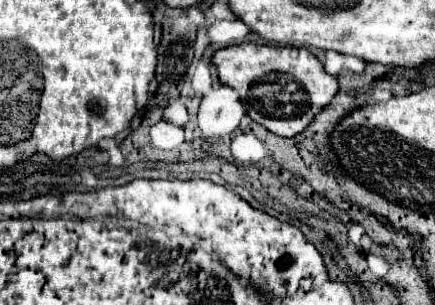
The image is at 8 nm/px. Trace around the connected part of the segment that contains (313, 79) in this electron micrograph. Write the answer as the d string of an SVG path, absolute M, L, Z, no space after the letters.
M240 44L240 46L226 46L216 50L212 56L212 64L218 70L218 78L222 84L234 88L240 92L242 104L246 106L246 114L268 128L270 132L278 136L292 138L294 134L300 134L312 118L320 112L322 106L326 106L332 96L338 92L338 82L334 76L326 74L324 66L306 50L306 48L276 48L276 46L260 46L260 44Z

